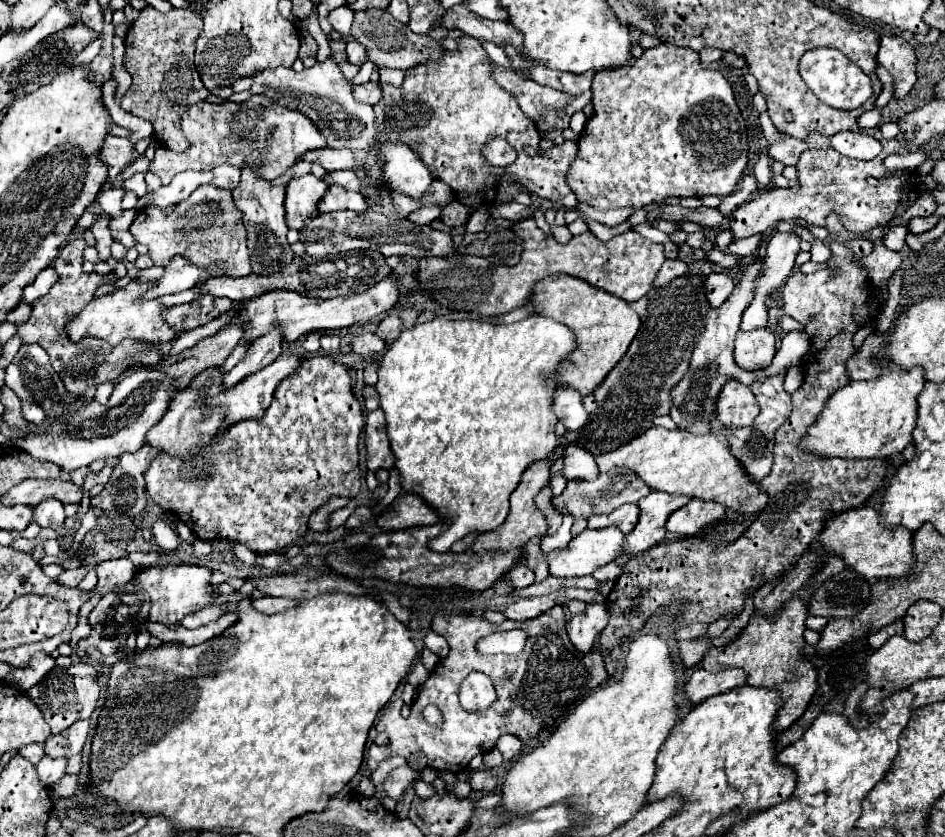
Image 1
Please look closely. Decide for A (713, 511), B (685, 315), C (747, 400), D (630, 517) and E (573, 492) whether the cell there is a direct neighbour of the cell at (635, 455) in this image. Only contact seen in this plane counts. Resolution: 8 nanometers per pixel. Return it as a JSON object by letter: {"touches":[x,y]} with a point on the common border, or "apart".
{"A":{"touches":[708,502]},"B":{"touches":[625,444]},"C":{"touches":[722,424]},"D":"apart","E":{"touches":[630,471]}}

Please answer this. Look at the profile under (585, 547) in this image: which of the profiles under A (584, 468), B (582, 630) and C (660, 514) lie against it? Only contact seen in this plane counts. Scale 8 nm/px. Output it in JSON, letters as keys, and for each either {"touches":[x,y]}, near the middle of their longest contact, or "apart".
{"A":"apart","B":"apart","C":{"touches":[623,544]}}

